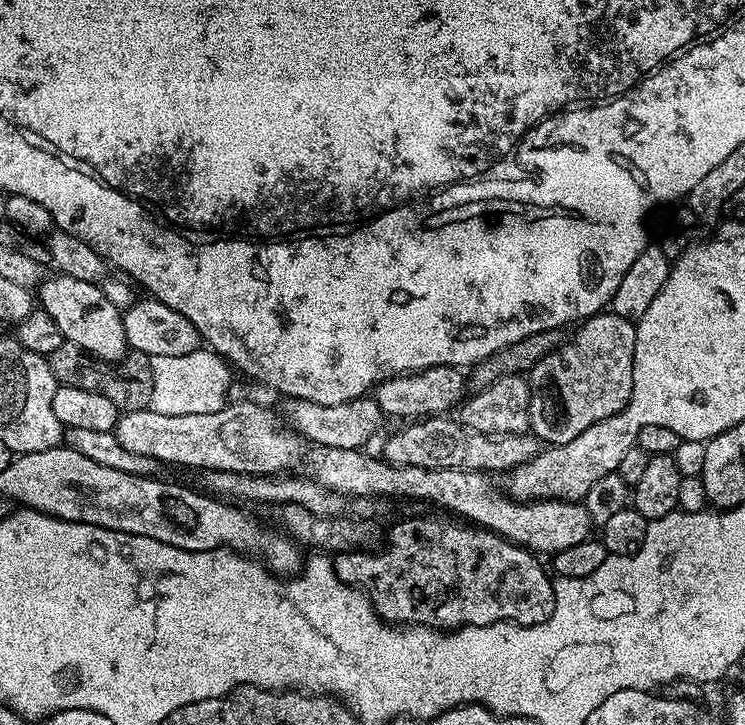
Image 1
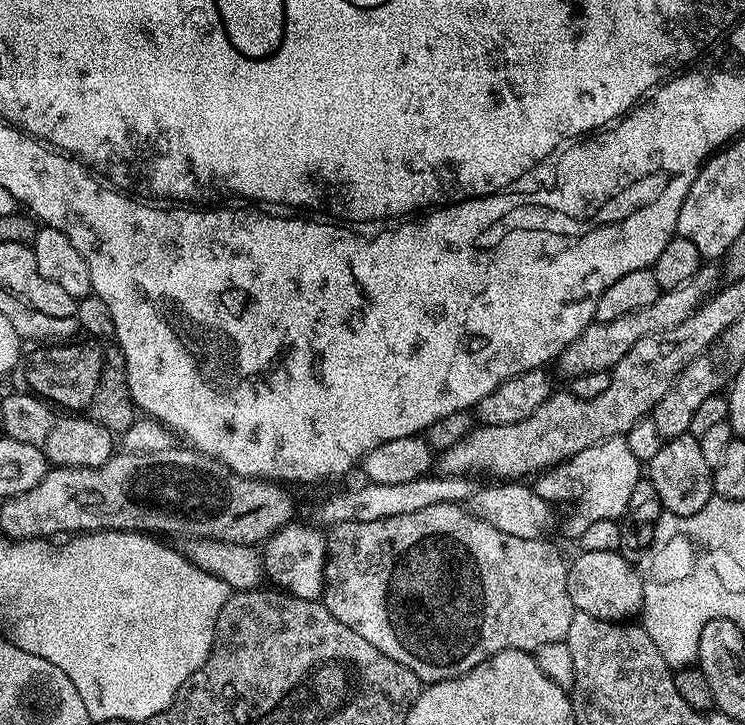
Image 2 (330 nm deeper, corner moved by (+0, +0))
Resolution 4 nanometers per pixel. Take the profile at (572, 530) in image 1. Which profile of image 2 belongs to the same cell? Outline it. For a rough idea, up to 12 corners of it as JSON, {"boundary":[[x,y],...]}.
{"boundary":[[615,436],[547,469],[534,484],[572,504],[568,532],[620,520],[642,462]]}

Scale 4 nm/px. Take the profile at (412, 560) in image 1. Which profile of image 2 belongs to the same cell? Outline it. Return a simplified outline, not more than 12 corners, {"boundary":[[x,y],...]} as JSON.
{"boundary":[[460,504],[331,525],[322,602],[421,682],[567,641],[569,565]]}

